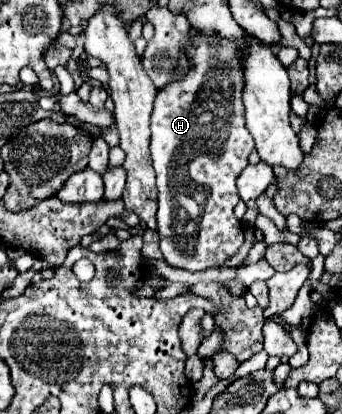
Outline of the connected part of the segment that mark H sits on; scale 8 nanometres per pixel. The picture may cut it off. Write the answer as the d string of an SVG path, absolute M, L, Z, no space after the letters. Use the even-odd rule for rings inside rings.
M193 29L193 41L195 41L195 47L189 49L189 59L191 59L191 71L183 77L183 79L177 79L173 81L171 85L167 85L165 89L161 89L157 93L157 99L155 99L155 107L153 107L153 113L151 113L151 157L153 157L153 167L157 171L157 189L159 189L159 211L157 211L157 233L161 237L161 253L165 257L165 261L173 267L181 267L181 269L189 269L189 271L205 271L209 267L221 267L231 255L237 253L237 249L243 245L245 237L243 237L243 225L239 219L235 219L233 215L233 207L239 203L239 195L237 195L237 187L235 187L235 181L239 177L239 173L247 167L247 157L251 153L251 149L255 147L253 145L253 137L251 133L247 131L245 127L245 121L243 121L243 103L241 103L241 89L243 89L243 69L239 65L239 51L235 49L233 43L229 41L223 41L219 47L209 47L207 45L207 39L197 33ZM179 195L189 195L191 199L195 199L201 207L201 215L197 219L191 219L187 215L187 211L183 209L183 205L179 203Z

